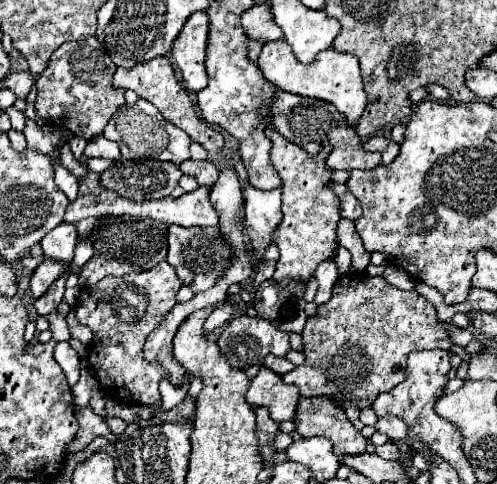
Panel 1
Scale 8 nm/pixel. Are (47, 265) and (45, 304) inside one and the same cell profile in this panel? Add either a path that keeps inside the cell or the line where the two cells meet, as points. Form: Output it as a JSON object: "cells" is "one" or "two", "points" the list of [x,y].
{"cells":"two","points":[[32,299],[38,299],[40,298],[40,296],[43,296],[49,290],[49,287],[58,278],[61,278],[61,275],[68,274]]}

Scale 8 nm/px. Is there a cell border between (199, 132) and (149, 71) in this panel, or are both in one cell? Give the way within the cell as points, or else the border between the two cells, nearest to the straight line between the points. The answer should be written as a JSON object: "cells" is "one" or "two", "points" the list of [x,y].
{"cells":"one","points":[[175,99]]}

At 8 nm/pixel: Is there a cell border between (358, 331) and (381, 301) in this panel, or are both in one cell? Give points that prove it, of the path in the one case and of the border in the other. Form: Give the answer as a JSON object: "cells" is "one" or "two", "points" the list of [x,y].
{"cells":"one","points":[[360,319]]}

